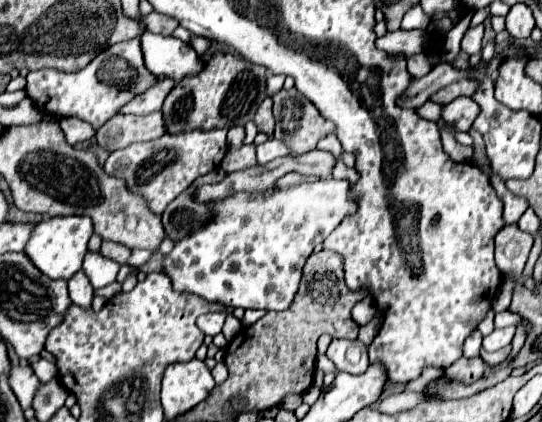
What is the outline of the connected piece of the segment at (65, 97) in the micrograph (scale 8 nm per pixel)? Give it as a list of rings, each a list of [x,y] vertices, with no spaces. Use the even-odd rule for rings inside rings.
[[[134,38],[128,42],[114,44],[112,48],[96,56],[86,68],[72,74],[58,72],[52,68],[30,72],[26,94],[40,112],[58,118],[76,116],[98,130],[106,120],[116,116],[124,104],[134,100],[134,96],[146,92],[156,82],[158,78],[144,64],[140,40]]]

